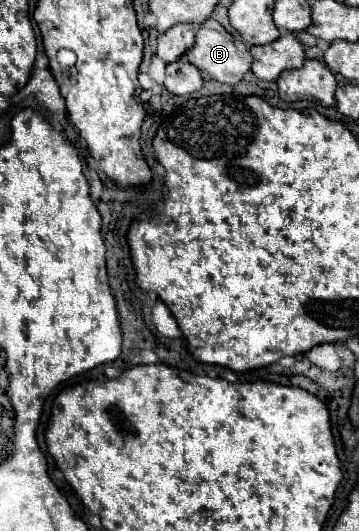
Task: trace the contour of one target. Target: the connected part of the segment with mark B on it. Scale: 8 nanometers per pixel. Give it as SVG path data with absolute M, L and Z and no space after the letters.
M209 18L207 22L201 24L201 28L197 30L195 36L195 46L187 52L187 58L191 64L195 64L201 72L209 74L213 80L223 82L223 84L239 84L243 74L247 70L251 70L251 54L249 48L239 40L235 40L219 22L215 22L213 18Z

